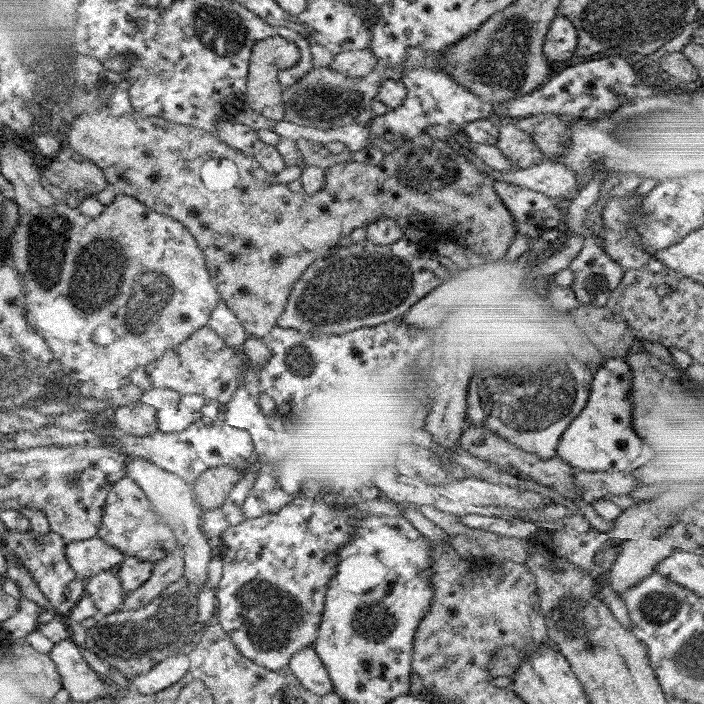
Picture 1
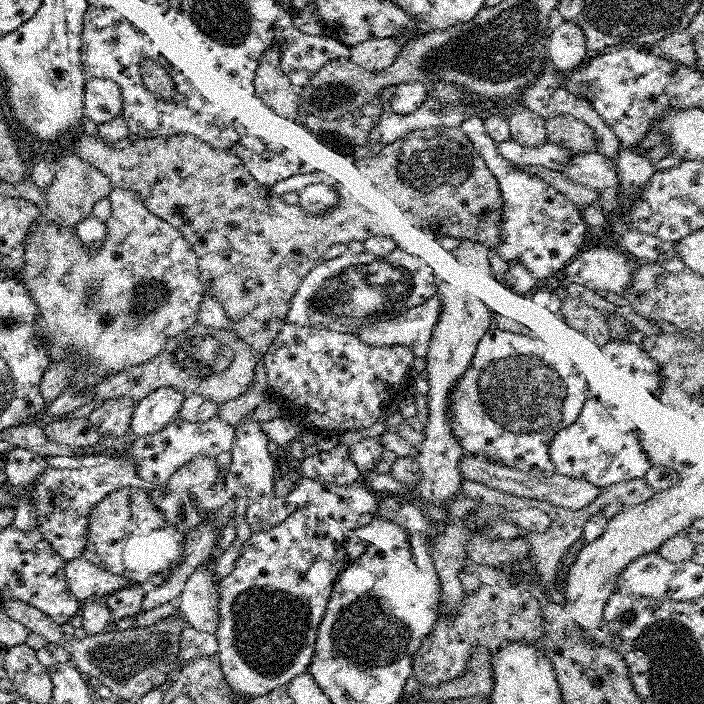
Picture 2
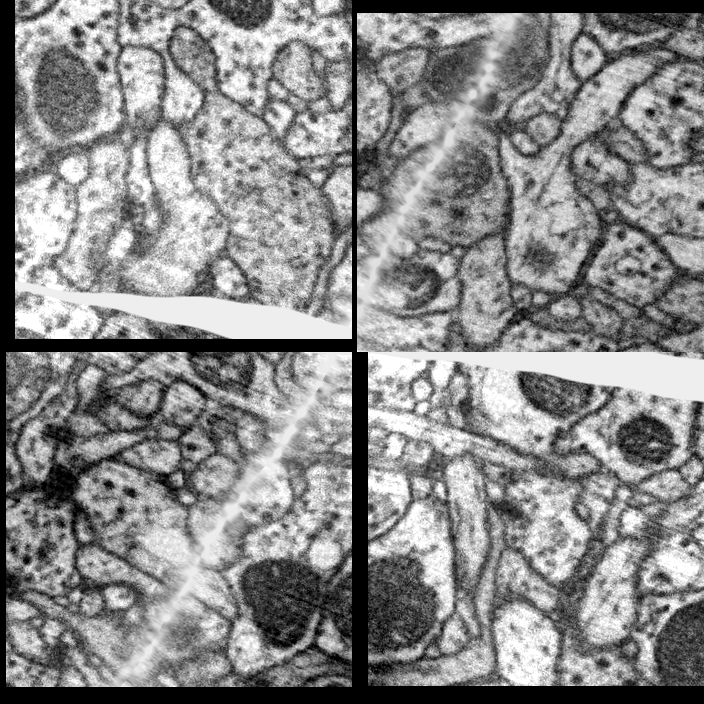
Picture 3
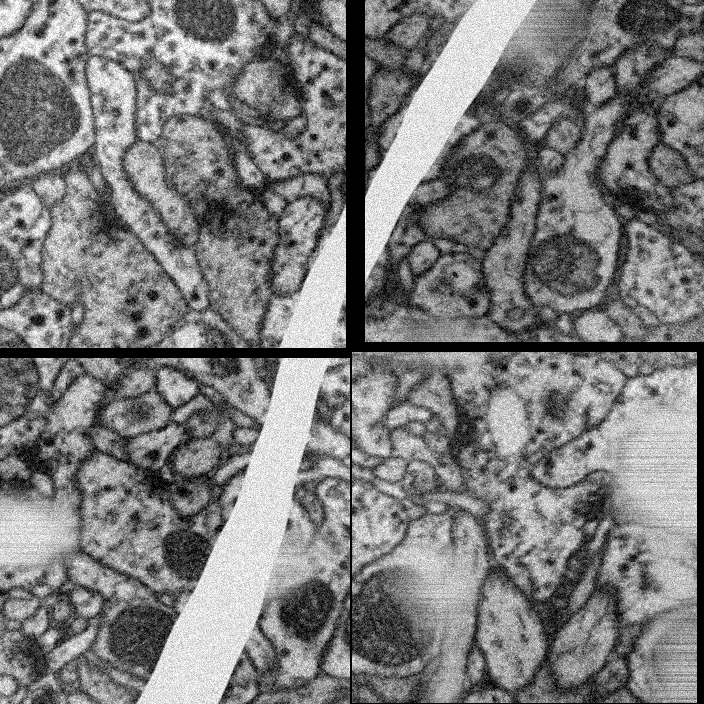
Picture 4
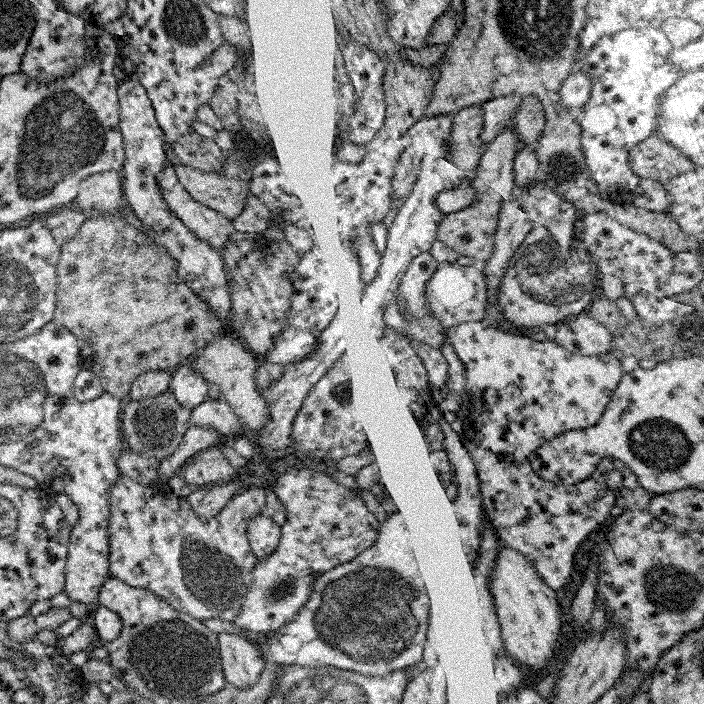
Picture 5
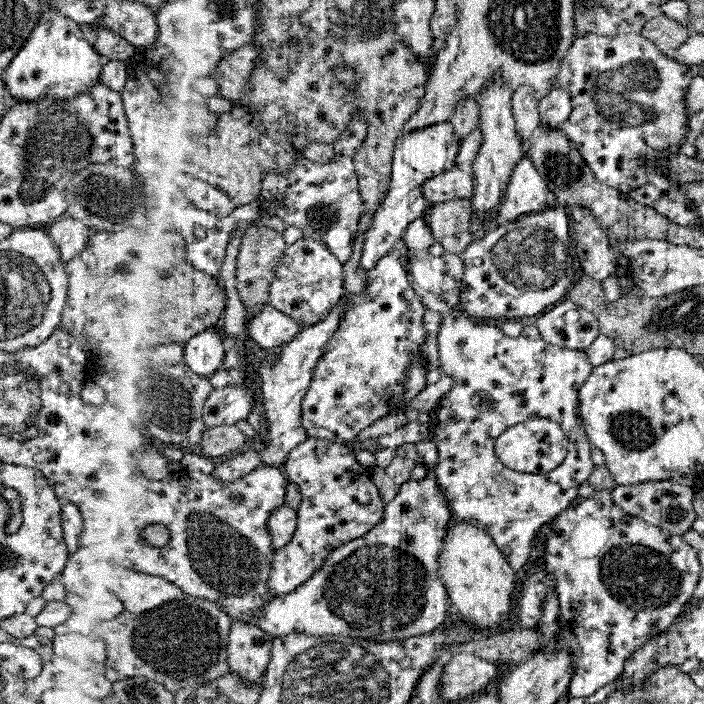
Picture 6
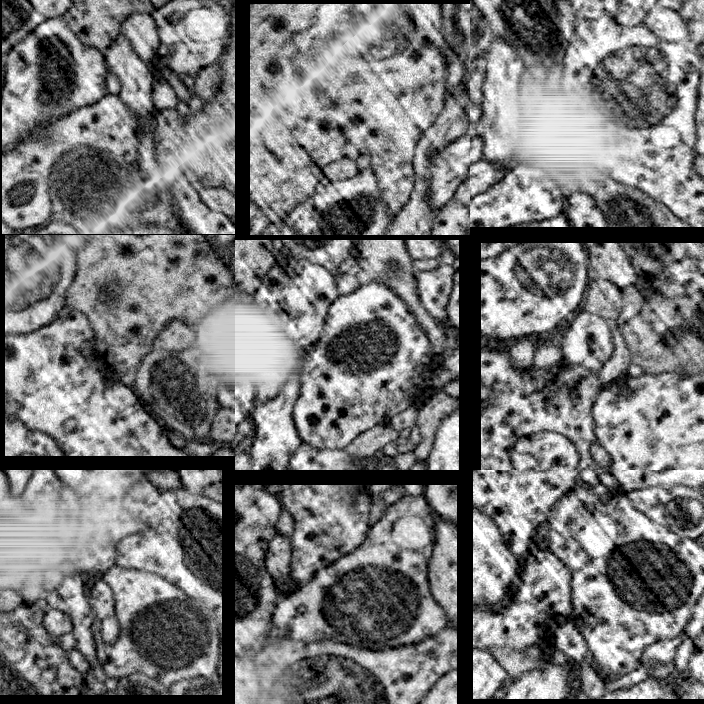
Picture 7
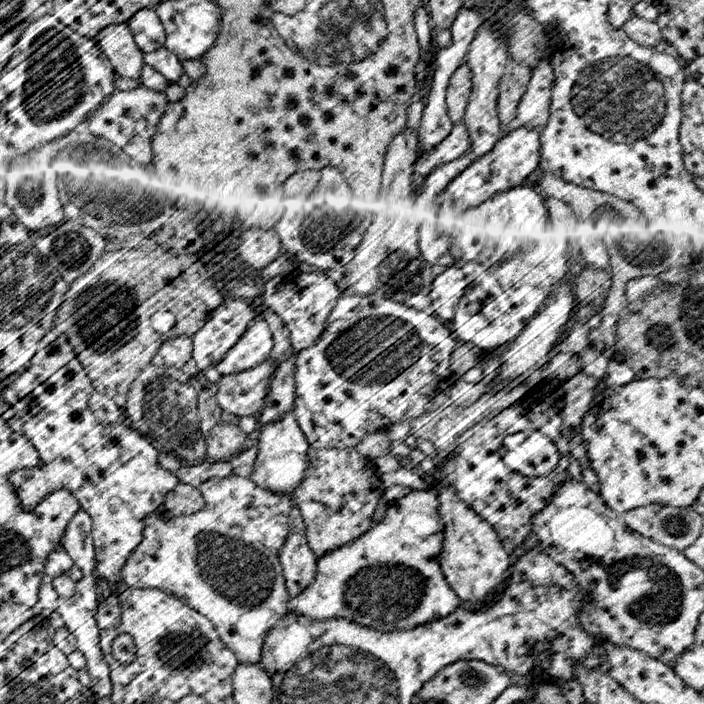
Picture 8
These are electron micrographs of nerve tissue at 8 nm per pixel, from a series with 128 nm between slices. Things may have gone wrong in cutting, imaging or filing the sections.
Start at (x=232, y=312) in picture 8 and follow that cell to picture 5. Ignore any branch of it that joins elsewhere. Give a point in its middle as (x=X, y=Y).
(x=186, y=384)

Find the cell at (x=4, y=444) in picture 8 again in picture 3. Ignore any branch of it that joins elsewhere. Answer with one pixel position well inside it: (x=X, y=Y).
(x=26, y=541)

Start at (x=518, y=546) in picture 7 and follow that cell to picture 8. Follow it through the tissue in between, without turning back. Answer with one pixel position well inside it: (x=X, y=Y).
(x=508, y=500)

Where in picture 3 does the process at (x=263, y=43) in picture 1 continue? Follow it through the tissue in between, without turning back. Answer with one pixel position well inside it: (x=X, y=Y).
(x=294, y=69)

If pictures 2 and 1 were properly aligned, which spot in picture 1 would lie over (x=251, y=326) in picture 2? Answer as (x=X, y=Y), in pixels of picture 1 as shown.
(x=252, y=325)

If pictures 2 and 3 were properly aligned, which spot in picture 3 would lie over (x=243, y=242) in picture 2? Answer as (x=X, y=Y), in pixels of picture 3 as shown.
(x=273, y=214)

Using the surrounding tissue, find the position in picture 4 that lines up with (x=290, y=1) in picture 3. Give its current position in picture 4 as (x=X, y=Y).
(x=254, y=21)

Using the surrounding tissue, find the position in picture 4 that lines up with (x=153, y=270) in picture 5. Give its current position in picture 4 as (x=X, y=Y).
(x=136, y=249)

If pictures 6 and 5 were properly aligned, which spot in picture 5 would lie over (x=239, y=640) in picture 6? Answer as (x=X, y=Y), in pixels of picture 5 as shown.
(x=232, y=661)

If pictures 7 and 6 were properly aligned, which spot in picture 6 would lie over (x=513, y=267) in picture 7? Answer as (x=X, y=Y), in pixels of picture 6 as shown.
(x=496, y=255)

